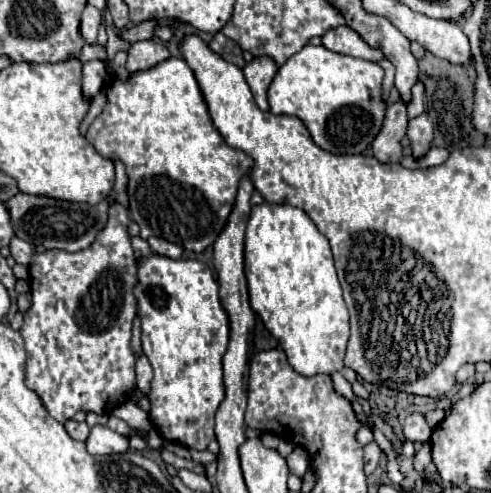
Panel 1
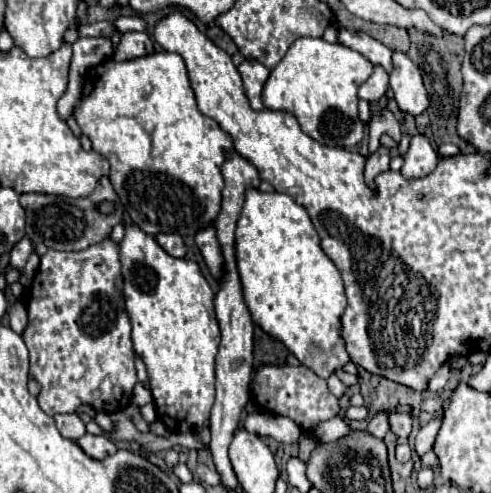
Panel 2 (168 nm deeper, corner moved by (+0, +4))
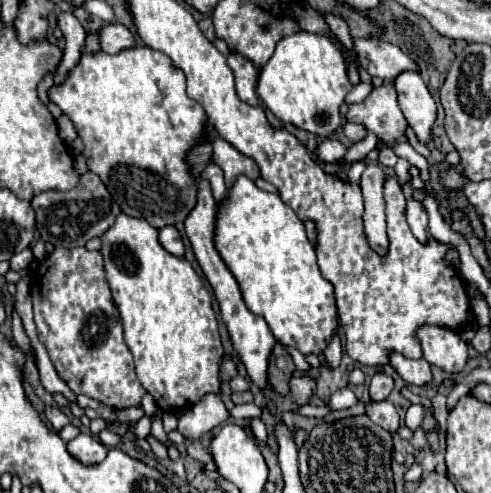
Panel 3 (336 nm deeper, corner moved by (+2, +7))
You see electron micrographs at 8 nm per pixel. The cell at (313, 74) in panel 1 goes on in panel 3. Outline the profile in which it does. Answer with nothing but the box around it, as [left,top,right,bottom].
[257,30,353,138]

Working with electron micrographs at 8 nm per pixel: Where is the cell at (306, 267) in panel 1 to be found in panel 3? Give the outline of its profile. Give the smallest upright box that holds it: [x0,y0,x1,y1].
[215,176,339,356]

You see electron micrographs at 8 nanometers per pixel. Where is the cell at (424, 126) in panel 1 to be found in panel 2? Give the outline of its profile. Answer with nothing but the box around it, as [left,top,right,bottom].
[401,135,437,179]

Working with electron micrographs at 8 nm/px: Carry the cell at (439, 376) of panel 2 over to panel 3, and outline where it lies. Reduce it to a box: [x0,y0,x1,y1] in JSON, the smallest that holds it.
[391,354,433,386]

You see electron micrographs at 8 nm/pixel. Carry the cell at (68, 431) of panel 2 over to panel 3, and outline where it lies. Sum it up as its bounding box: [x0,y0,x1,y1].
[45,406,71,432]

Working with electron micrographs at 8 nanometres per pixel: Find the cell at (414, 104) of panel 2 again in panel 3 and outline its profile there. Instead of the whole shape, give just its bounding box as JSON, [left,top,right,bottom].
[393,70,437,142]

